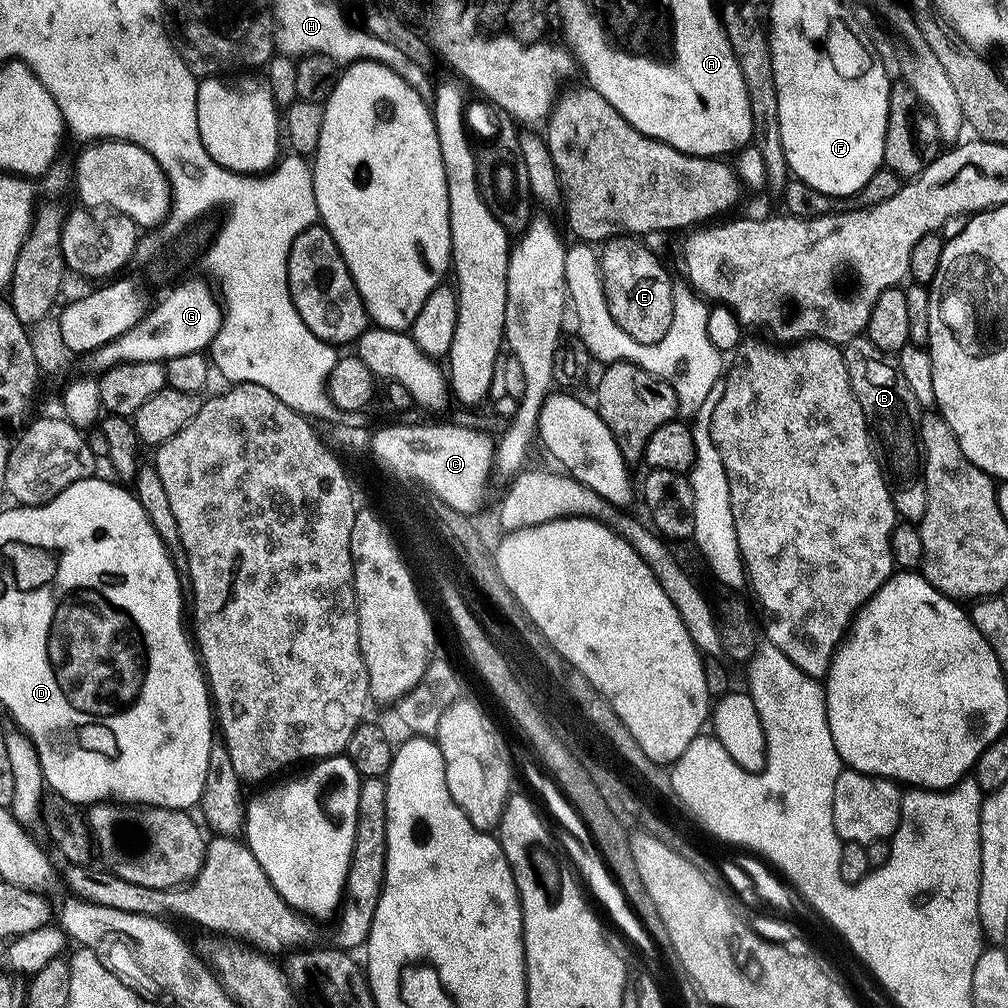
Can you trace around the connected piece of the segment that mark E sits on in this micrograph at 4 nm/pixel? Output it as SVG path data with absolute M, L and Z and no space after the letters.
M636 238L608 241L598 260L598 273L604 279L604 297L614 322L618 322L623 332L630 334L634 344L655 346L670 334L670 326L674 326L677 289L672 288L667 270L644 244L647 243Z

